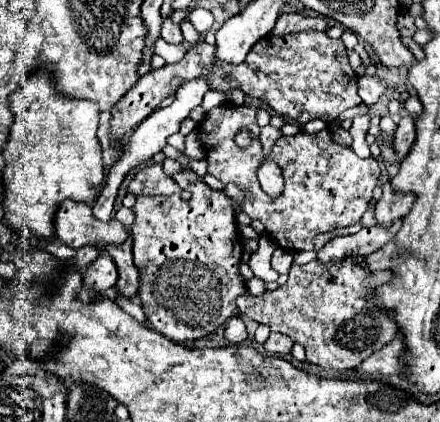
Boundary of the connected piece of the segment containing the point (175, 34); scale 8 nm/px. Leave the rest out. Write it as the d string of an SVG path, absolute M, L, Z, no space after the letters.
M171 18L163 20L163 30L161 30L161 38L169 44L181 44L183 42L183 36L181 36L181 30L179 30L179 24L173 24Z

